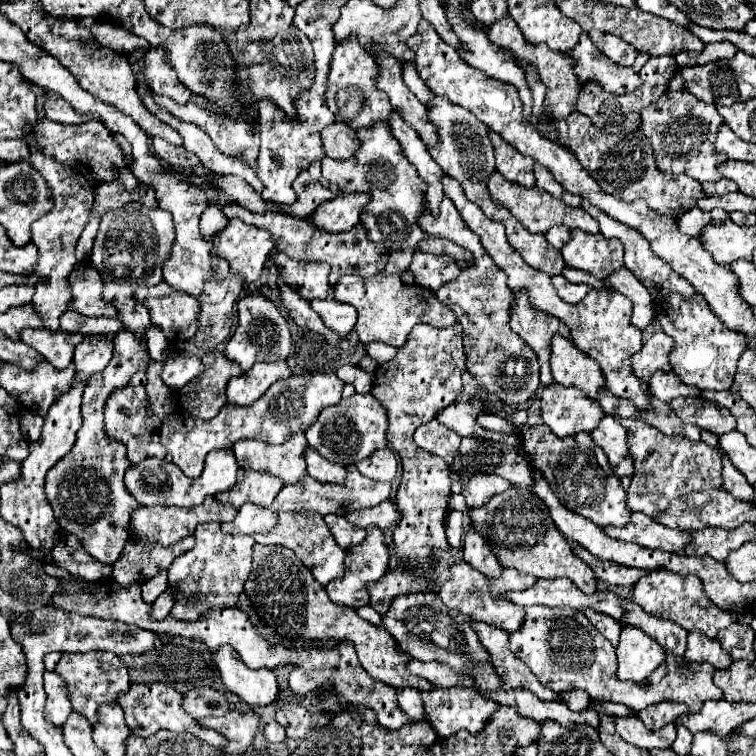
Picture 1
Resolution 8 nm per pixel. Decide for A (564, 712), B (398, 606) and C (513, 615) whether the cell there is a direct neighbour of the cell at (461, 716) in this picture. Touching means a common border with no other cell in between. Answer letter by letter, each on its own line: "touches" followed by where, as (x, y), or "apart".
A: touches (494, 700)
B: touches (481, 692)
C: apart

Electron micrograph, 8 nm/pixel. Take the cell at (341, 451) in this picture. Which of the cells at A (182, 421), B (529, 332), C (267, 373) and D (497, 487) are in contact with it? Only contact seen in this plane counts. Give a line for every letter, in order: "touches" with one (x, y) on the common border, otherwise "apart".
A: touches (320, 413)
B: apart
C: apart
D: apart

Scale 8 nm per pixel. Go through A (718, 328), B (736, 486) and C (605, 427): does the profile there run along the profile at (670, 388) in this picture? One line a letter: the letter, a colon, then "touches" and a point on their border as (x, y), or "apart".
A: touches (683, 382)
B: apart
C: apart

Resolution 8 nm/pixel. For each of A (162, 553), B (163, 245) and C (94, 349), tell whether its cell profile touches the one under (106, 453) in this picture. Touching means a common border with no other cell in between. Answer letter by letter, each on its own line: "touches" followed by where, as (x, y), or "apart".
A: touches (121, 552)
B: touches (135, 335)
C: touches (107, 364)

